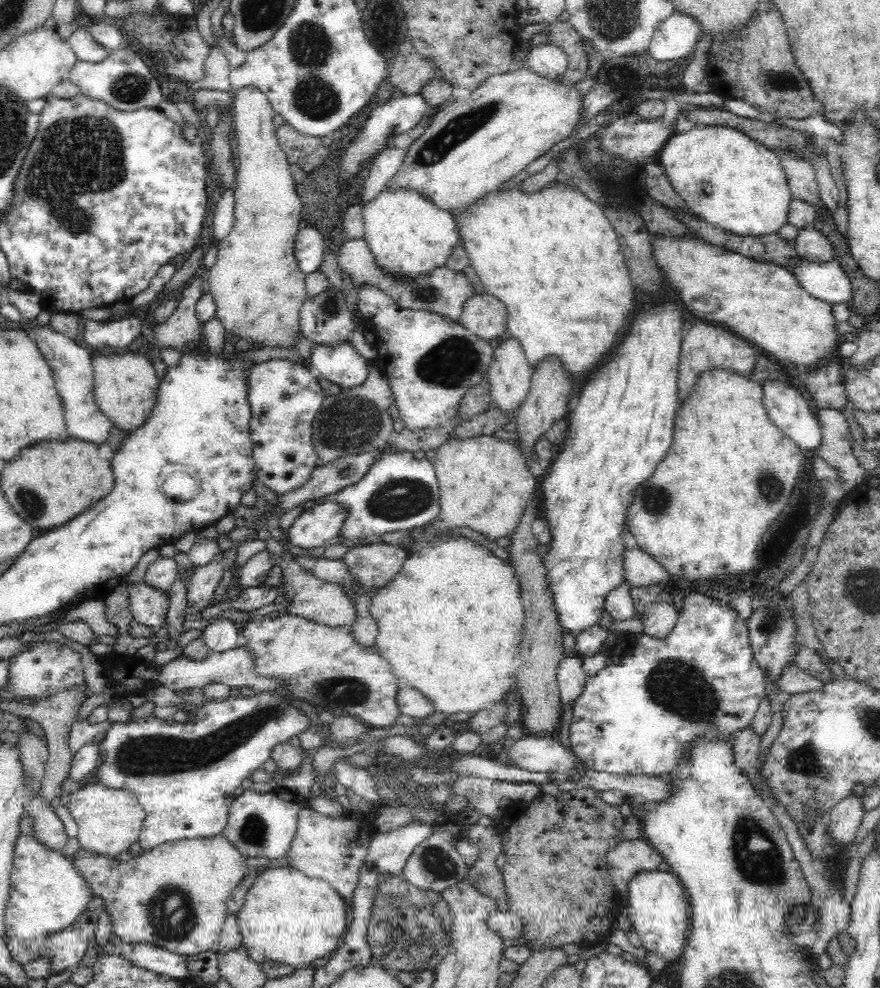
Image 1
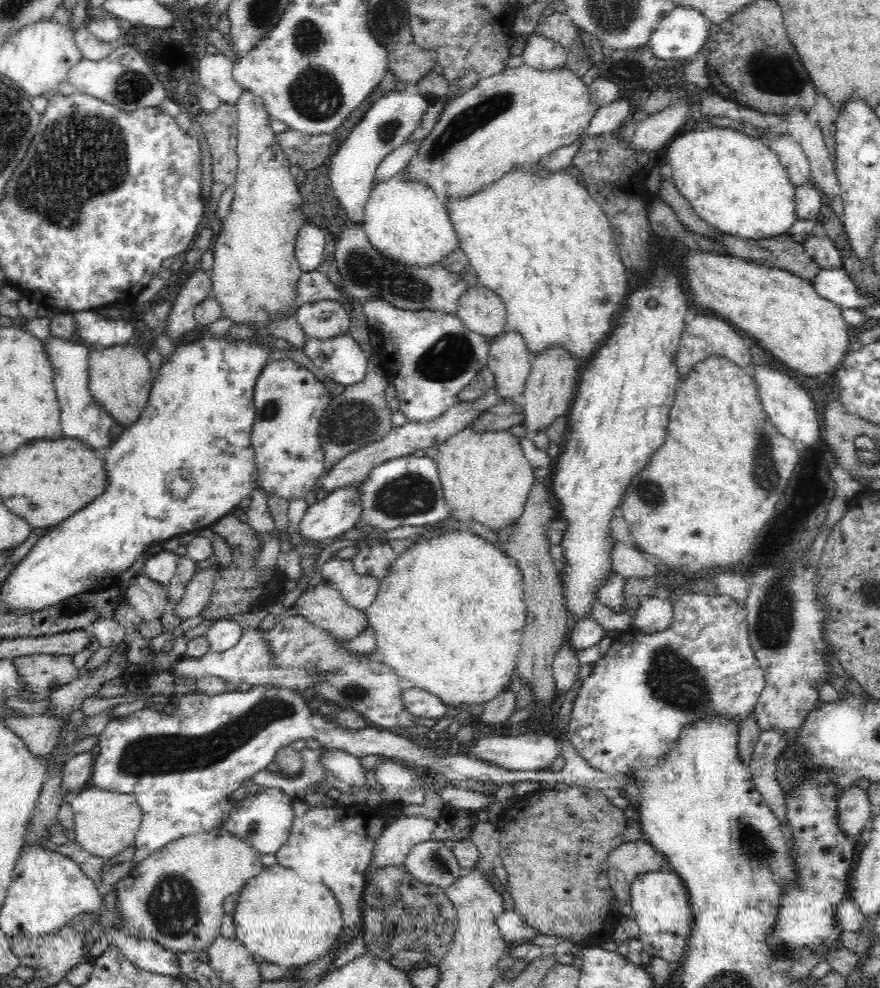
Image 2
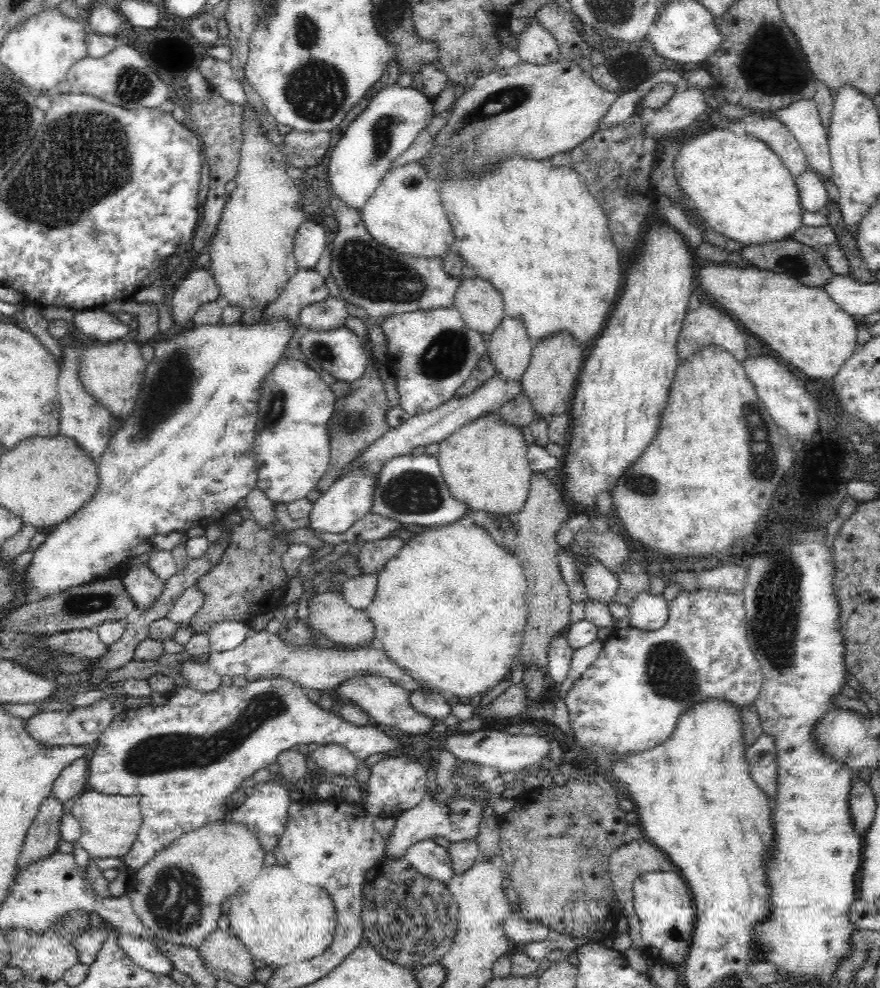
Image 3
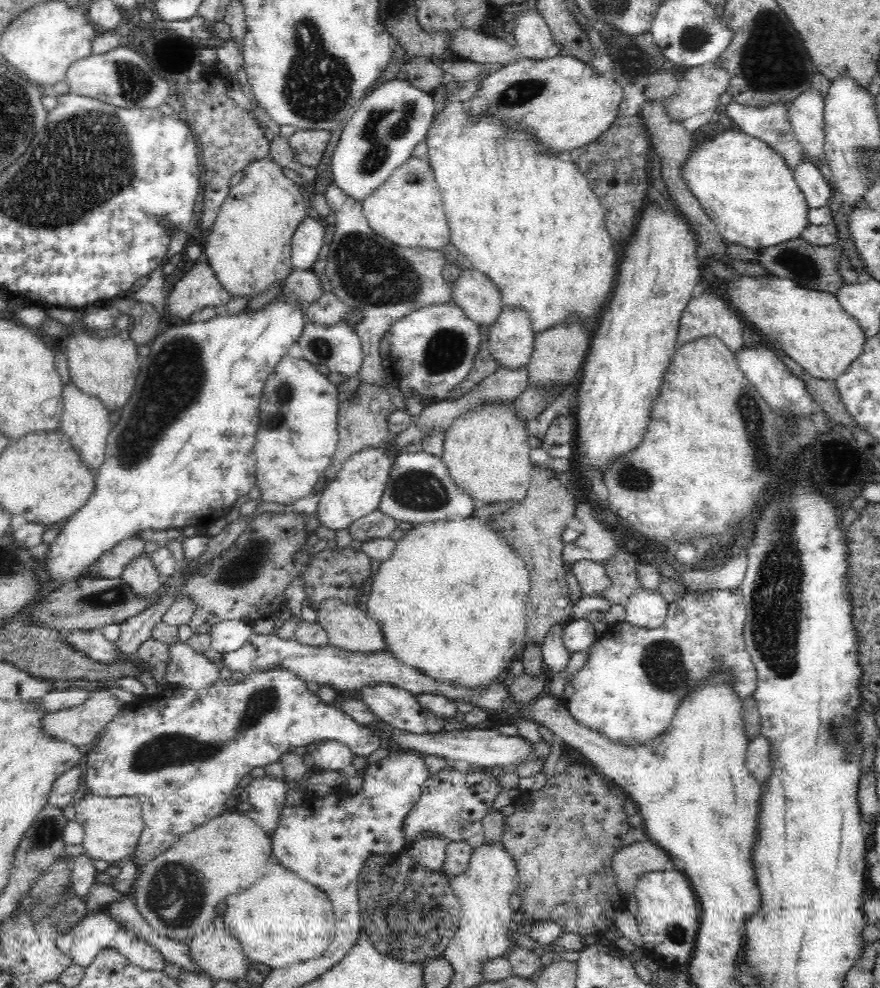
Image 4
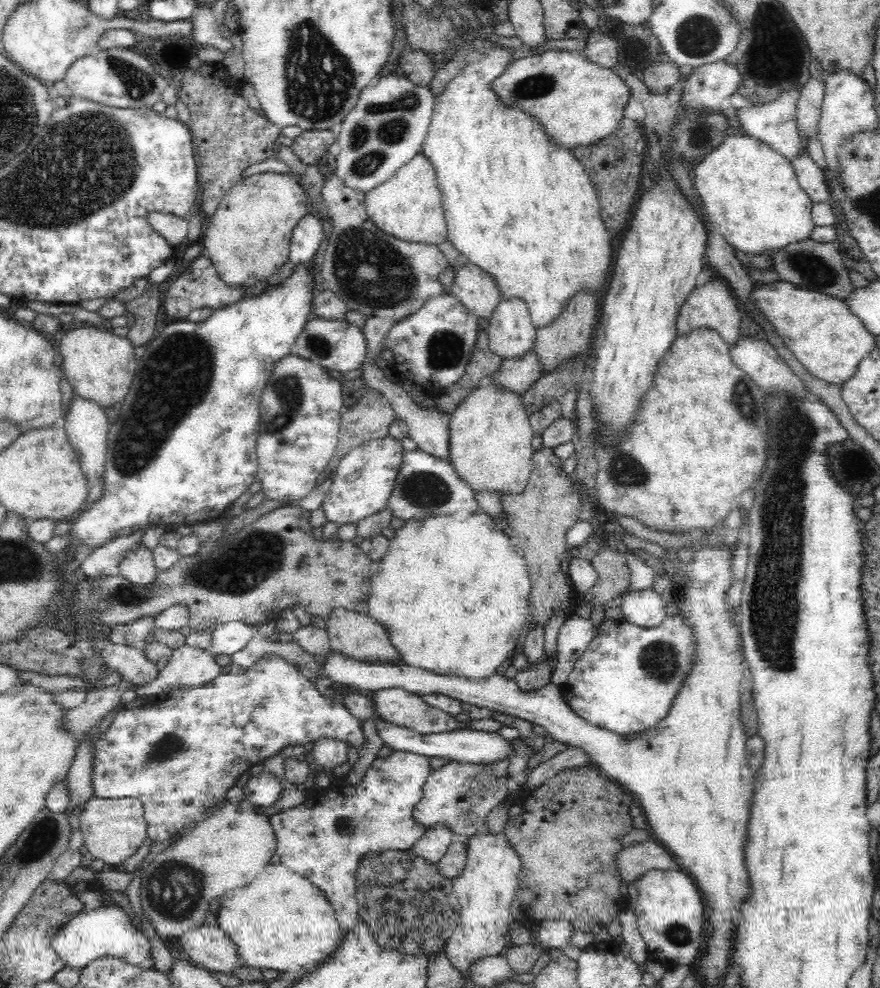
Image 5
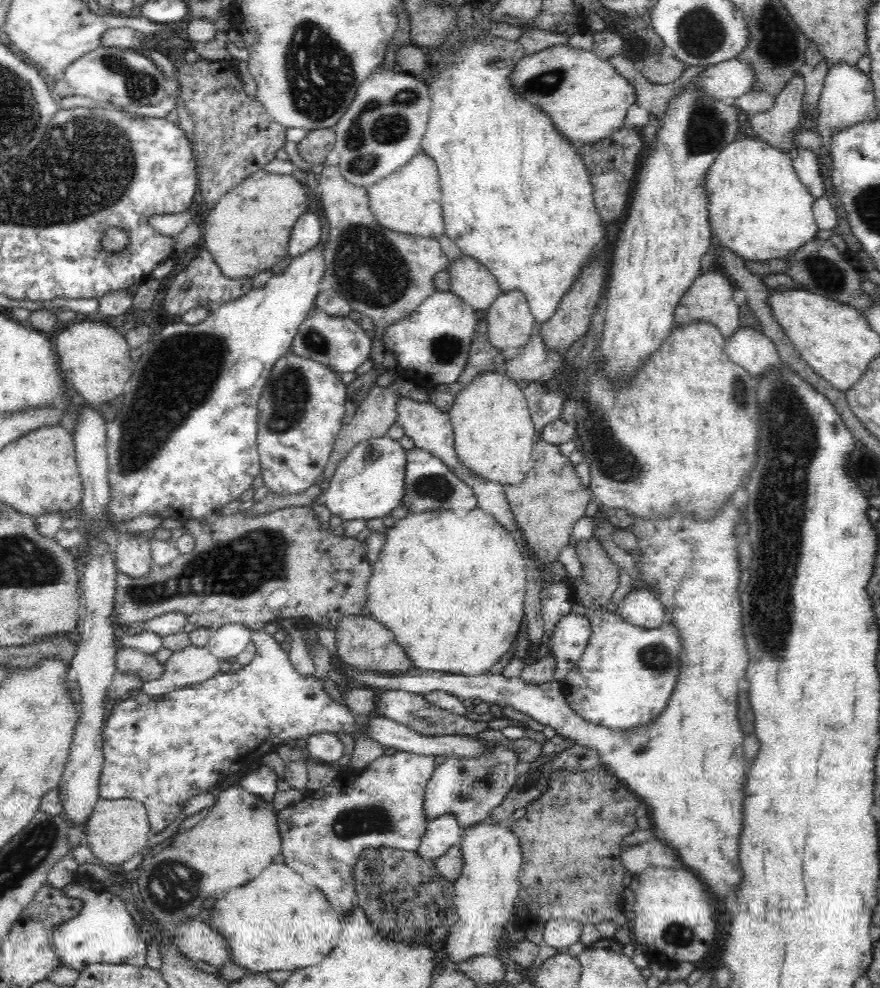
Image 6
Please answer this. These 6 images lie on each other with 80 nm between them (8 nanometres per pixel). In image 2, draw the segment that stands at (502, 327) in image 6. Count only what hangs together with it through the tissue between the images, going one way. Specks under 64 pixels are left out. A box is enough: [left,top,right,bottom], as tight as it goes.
[486,330,532,402]

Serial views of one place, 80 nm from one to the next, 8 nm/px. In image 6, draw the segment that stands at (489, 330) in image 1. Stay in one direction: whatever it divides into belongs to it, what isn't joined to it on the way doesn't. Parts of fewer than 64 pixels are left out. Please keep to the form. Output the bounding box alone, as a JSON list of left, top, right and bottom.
[446,255,501,312]

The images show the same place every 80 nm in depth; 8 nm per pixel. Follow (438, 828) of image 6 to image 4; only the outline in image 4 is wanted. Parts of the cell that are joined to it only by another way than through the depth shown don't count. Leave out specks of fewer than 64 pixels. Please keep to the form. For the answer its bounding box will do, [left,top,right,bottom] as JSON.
[402,835,449,874]

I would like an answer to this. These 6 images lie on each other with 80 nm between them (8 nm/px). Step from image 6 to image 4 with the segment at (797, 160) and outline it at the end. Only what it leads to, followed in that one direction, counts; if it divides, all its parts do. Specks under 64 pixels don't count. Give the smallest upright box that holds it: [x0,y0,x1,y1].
[793,160,833,209]

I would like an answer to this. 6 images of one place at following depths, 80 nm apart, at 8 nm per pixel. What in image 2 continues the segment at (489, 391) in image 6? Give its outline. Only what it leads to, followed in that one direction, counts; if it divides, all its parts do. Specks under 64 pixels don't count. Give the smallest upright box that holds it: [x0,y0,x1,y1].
[435,430,534,532]

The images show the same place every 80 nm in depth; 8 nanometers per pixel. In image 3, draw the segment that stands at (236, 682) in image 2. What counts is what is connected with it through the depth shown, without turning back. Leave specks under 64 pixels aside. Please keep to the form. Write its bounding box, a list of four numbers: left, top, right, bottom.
[205,627,419,691]

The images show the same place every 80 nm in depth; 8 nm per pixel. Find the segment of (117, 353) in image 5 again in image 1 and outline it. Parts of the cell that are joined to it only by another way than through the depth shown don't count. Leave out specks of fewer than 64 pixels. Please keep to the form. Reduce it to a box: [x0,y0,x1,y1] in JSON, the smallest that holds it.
[91,352,160,433]

